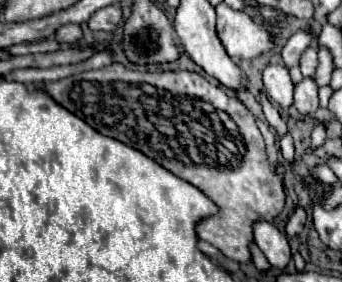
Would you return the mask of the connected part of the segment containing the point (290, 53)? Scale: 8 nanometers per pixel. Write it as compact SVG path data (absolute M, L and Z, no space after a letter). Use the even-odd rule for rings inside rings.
M303 29L303 31L297 31L287 43L285 47L281 49L281 57L285 61L287 67L293 67L293 65L299 65L299 55L309 47L313 35L311 35L311 29Z

